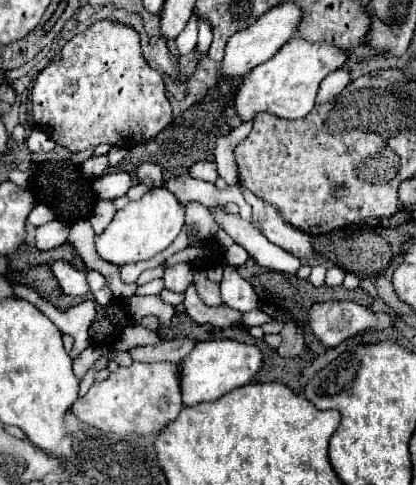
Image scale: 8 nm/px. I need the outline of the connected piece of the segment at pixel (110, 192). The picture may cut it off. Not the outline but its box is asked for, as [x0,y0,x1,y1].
[94,173,132,199]

